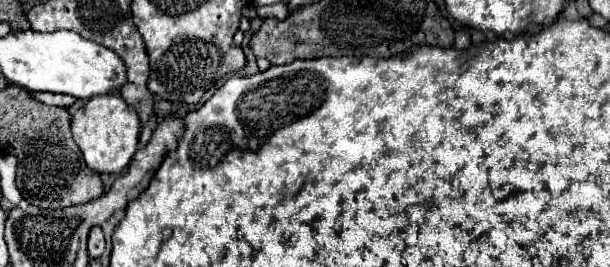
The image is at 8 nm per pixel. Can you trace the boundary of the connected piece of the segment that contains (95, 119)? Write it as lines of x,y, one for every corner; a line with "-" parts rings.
105,94
95,96
85,102
73,116
71,116
71,132
73,140
77,142
79,150
83,152
85,164
95,172
107,172
107,174
121,174
127,164
131,162
137,142
139,142
139,118
127,110
127,104
121,96

